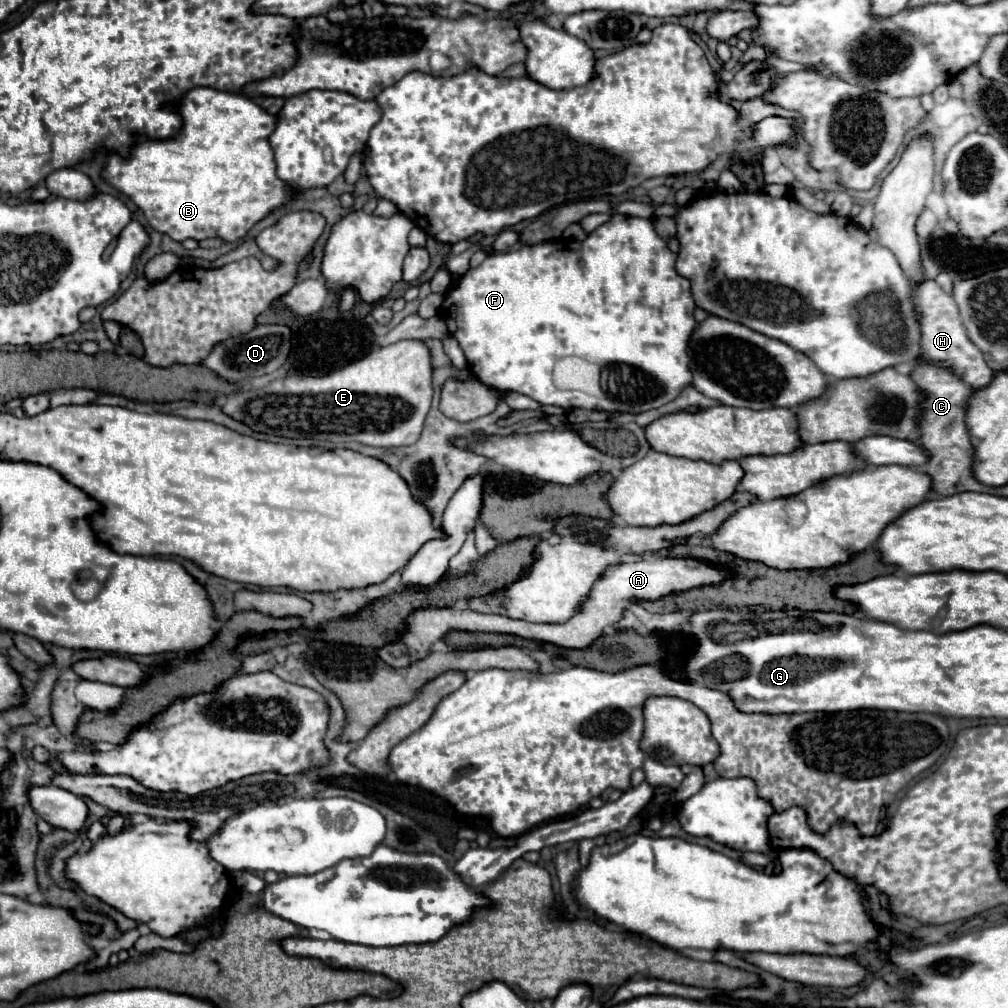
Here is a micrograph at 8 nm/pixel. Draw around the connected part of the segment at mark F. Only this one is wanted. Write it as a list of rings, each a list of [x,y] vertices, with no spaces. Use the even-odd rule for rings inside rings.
[[[614,215],[582,243],[546,241],[506,253],[490,253],[482,265],[468,269],[460,277],[452,293],[450,289],[444,293],[440,317],[464,351],[472,375],[496,391],[524,393],[540,405],[562,409],[584,407],[642,413],[676,399],[680,389],[692,383],[686,345],[696,329],[692,317],[696,305],[690,293],[690,281],[676,273],[674,263],[676,255],[656,235],[652,221]],[[568,355],[612,365],[612,377],[608,377],[608,393],[604,397],[596,399],[594,395],[558,391],[554,387],[554,363]]]

